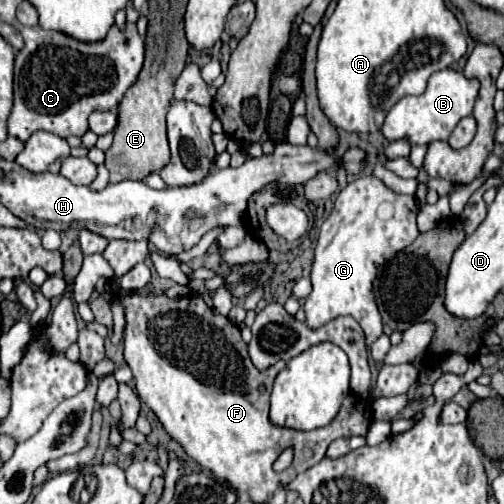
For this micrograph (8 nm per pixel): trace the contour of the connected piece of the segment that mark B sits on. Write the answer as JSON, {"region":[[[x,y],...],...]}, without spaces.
{"region":[[[442,69],[436,71],[430,81],[428,89],[422,95],[406,95],[402,97],[386,115],[382,125],[382,133],[388,141],[396,141],[408,137],[412,145],[428,145],[432,141],[446,141],[452,129],[458,125],[462,117],[472,115],[474,99],[478,95],[480,83],[476,79],[466,79],[460,71]]]}

